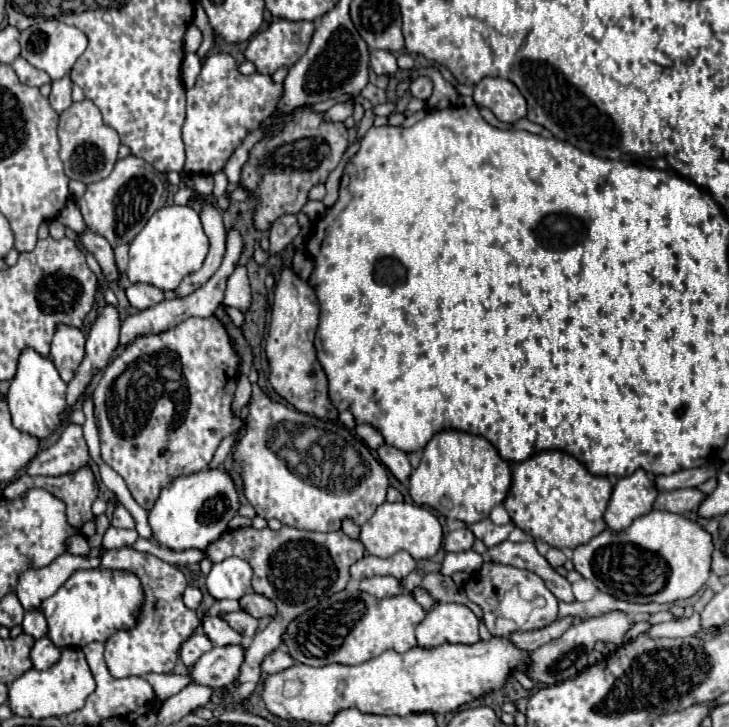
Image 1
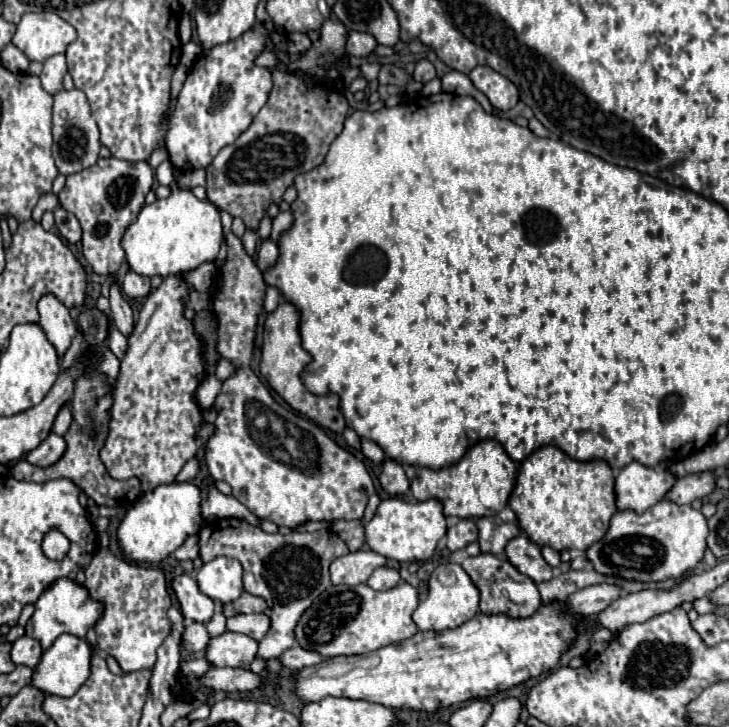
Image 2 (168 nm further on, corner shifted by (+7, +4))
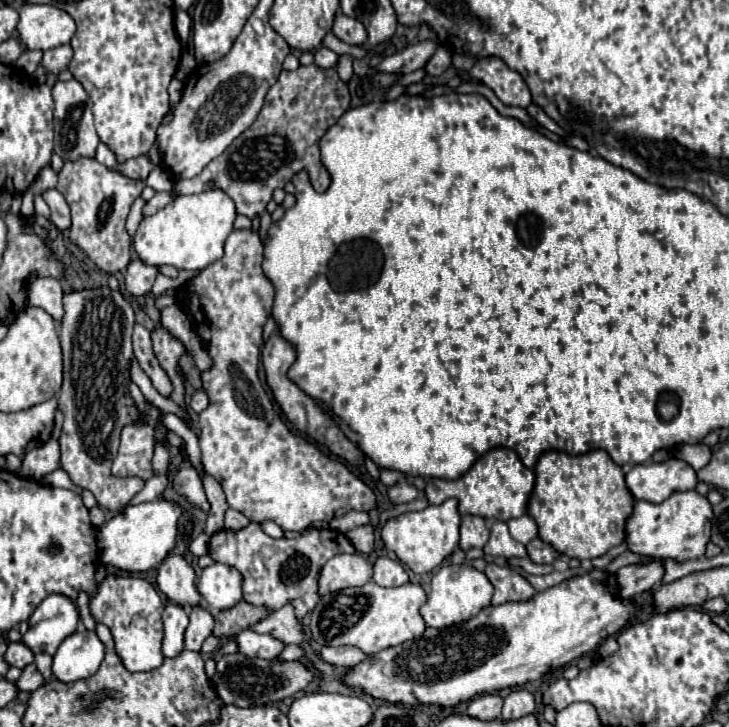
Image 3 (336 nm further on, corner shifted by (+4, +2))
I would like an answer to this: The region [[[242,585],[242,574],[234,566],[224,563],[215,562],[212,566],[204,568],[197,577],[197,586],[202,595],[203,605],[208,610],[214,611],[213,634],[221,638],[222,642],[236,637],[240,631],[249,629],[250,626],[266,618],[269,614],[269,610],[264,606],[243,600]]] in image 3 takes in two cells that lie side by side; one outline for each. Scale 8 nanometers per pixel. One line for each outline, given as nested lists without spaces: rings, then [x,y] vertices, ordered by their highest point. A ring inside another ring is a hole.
[[[215,562],[197,577],[203,605],[214,612],[227,610],[243,600],[243,577],[234,566]]]
[[[240,600],[236,606],[214,612],[215,625],[213,634],[221,641],[229,641],[242,630],[249,629],[259,620],[266,618],[269,610],[259,604]]]

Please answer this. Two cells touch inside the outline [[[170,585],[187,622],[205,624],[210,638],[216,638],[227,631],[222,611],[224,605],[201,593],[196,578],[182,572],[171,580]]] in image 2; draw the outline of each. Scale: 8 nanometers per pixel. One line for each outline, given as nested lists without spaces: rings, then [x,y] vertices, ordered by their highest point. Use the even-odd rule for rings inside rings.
[[[184,572],[171,580],[171,588],[180,606],[180,612],[187,622],[202,622],[211,620],[214,613],[214,600],[201,593],[196,578]]]
[[[214,601],[213,617],[205,623],[210,638],[216,638],[216,636],[220,636],[227,631],[226,619],[223,615],[222,606],[224,605],[221,602]]]

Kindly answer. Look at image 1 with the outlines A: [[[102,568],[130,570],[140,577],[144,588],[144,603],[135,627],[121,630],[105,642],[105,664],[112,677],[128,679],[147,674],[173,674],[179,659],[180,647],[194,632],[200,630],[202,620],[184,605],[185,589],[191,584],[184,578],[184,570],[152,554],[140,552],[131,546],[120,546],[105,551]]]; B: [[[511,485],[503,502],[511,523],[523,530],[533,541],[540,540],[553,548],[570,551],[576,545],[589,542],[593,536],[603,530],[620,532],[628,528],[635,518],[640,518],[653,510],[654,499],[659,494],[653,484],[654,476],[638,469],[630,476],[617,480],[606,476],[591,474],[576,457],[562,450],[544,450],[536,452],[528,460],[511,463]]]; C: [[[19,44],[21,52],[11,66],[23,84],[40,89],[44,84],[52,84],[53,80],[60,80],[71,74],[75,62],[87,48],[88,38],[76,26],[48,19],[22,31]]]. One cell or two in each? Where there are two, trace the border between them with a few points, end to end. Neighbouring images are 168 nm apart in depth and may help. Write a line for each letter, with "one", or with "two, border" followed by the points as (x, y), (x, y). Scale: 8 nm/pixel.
A: one
B: two, border (614, 480), (609, 499), (602, 514), (607, 528)
C: two, border (19, 54), (32, 65), (42, 69), (52, 80)

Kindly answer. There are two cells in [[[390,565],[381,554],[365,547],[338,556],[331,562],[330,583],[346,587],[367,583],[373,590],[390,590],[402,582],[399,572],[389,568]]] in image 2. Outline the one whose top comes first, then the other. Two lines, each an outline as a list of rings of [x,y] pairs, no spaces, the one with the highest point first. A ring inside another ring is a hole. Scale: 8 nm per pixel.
[[[366,547],[356,552],[346,553],[331,562],[330,583],[346,587],[366,583],[375,568],[386,564],[388,564],[387,559]]]
[[[391,564],[378,566],[375,568],[367,580],[369,587],[373,590],[384,591],[394,588],[398,583],[402,582],[399,578],[399,572],[395,568],[389,568]]]

